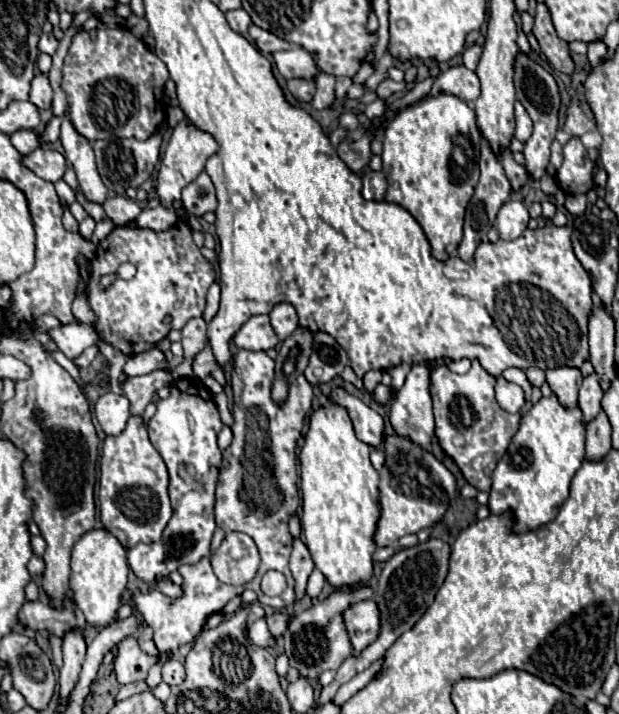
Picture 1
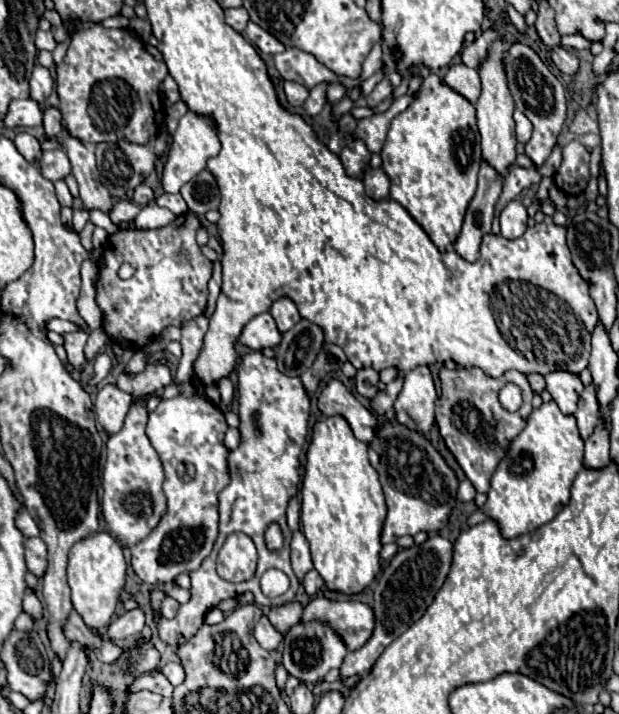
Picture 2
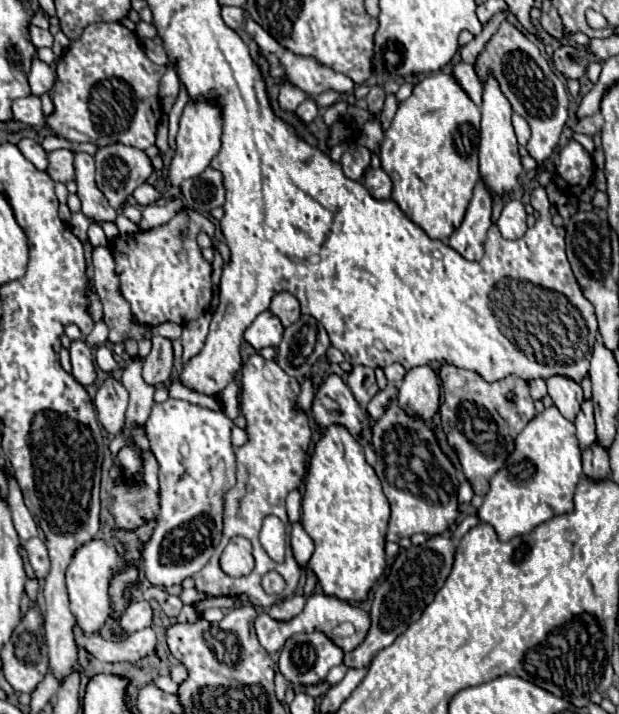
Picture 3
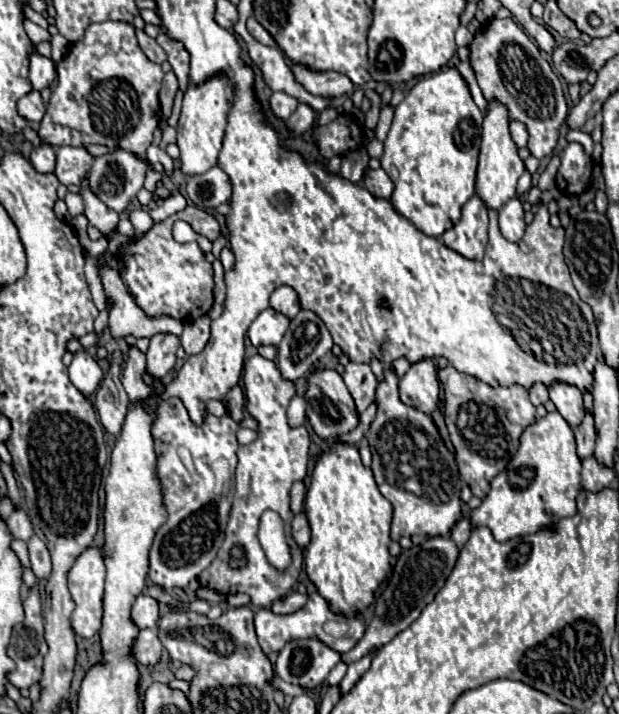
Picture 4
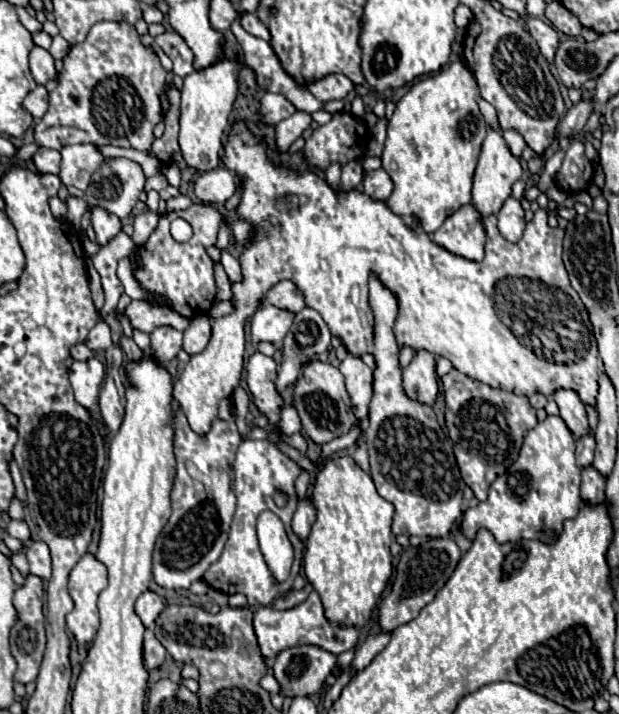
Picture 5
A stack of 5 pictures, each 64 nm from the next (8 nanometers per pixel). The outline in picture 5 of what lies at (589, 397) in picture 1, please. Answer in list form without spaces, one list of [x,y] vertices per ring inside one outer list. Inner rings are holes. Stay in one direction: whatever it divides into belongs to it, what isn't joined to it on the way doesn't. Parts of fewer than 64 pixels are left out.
[[[588,434],[588,436],[584,436],[584,438],[580,438],[576,442],[576,464],[578,464],[578,468],[592,466],[594,446],[596,446],[596,442],[594,442],[594,436],[592,434]]]

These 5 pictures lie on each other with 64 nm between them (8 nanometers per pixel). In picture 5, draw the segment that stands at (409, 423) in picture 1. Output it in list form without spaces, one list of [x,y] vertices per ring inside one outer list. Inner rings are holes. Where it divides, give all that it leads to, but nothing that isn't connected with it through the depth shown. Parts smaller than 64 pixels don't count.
[[[418,350],[412,362],[404,368],[404,390],[412,400],[424,402],[428,406],[434,404],[438,394],[438,376],[436,360],[430,352]]]

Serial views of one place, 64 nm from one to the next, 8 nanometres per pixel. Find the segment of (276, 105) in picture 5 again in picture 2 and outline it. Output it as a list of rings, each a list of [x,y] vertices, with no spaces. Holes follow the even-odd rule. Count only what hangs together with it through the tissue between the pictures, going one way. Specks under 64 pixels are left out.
[[[284,82],[284,92],[292,106],[300,106],[310,94],[302,84],[296,84],[296,82]]]

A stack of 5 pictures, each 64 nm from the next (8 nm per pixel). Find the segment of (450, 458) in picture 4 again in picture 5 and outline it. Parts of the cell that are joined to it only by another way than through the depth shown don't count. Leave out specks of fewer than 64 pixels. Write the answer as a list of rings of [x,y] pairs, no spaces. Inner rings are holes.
[[[370,274],[368,288],[370,288],[368,304],[374,312],[374,358],[376,358],[376,366],[372,370],[374,372],[374,382],[372,382],[374,394],[372,394],[372,402],[368,406],[370,422],[364,432],[368,454],[370,454],[370,476],[376,484],[378,494],[384,500],[392,502],[396,508],[394,522],[392,522],[394,534],[450,538],[452,524],[456,524],[458,518],[462,516],[462,488],[464,488],[464,482],[460,478],[460,470],[458,470],[458,464],[456,464],[456,458],[452,452],[452,444],[450,444],[448,436],[444,434],[442,426],[438,424],[432,406],[414,402],[404,394],[402,368],[398,362],[400,348],[398,348],[398,342],[392,332],[394,320],[398,316],[398,300],[396,300],[394,292],[390,288],[386,288],[376,274]]]

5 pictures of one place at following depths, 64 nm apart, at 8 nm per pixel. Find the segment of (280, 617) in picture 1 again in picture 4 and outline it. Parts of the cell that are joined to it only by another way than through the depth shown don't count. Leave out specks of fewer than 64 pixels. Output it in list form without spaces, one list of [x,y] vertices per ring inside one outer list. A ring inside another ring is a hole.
[[[292,590],[284,598],[280,598],[272,604],[272,612],[276,612],[276,614],[296,612],[296,608],[302,608],[306,604],[306,600],[308,600],[308,594],[300,594],[300,592]]]

